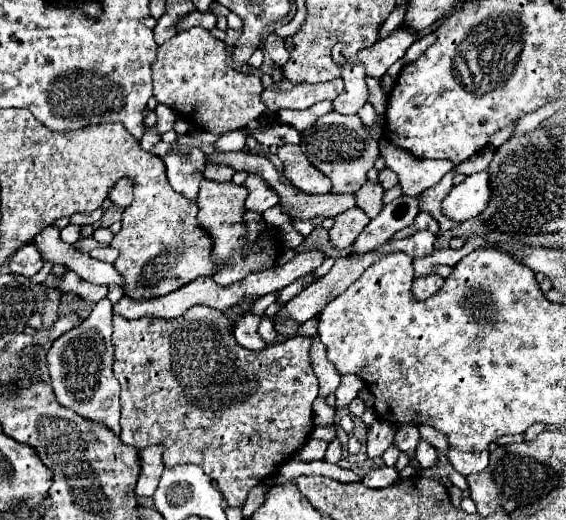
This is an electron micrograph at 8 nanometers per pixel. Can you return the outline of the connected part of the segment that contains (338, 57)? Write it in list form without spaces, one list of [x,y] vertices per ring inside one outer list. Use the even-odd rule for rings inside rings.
[[[400,26],[384,40],[378,40],[374,46],[370,46],[368,50],[360,50],[356,54],[356,58],[344,58],[342,56],[342,48],[345,44],[338,42],[332,48],[332,59],[338,65],[344,62],[360,62],[366,66],[366,74],[374,76],[374,78],[382,78],[382,74],[388,70],[390,64],[394,64],[398,58],[402,58],[406,54],[406,50],[410,48],[412,42],[416,42],[418,32],[414,30],[400,30]]]

